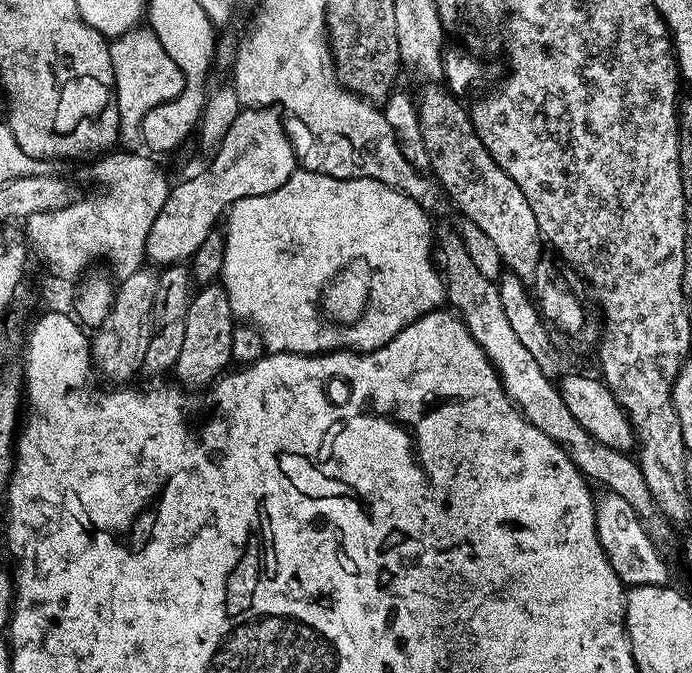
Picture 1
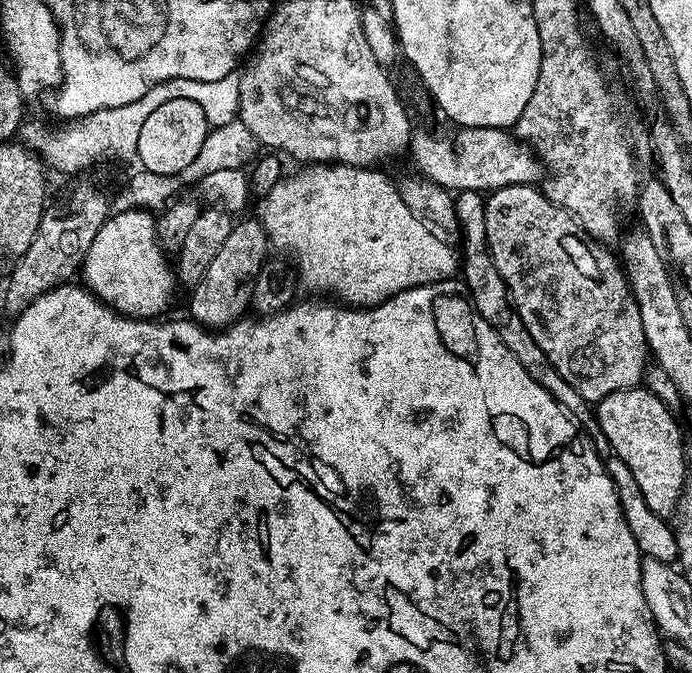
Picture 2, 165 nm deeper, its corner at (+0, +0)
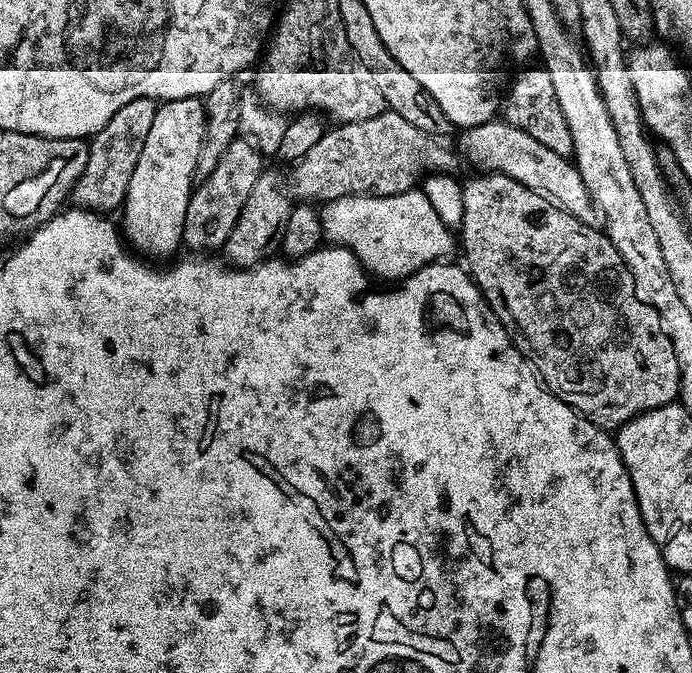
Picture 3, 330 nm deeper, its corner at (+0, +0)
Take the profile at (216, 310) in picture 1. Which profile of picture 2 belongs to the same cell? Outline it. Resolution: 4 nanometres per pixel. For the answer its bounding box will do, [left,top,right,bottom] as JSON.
[188,219,269,330]

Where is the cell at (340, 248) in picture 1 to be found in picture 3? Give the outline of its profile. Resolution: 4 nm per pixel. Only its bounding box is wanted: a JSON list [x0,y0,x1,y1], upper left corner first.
[320,190,458,282]

